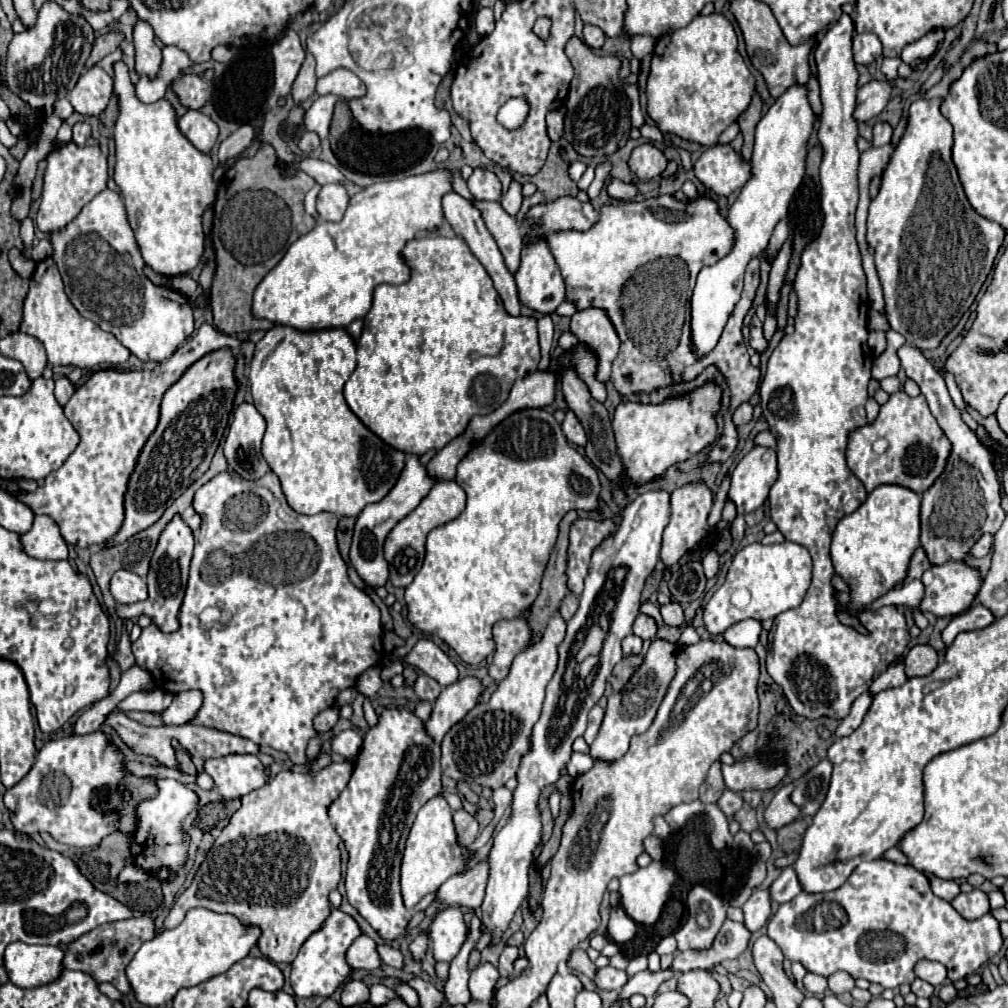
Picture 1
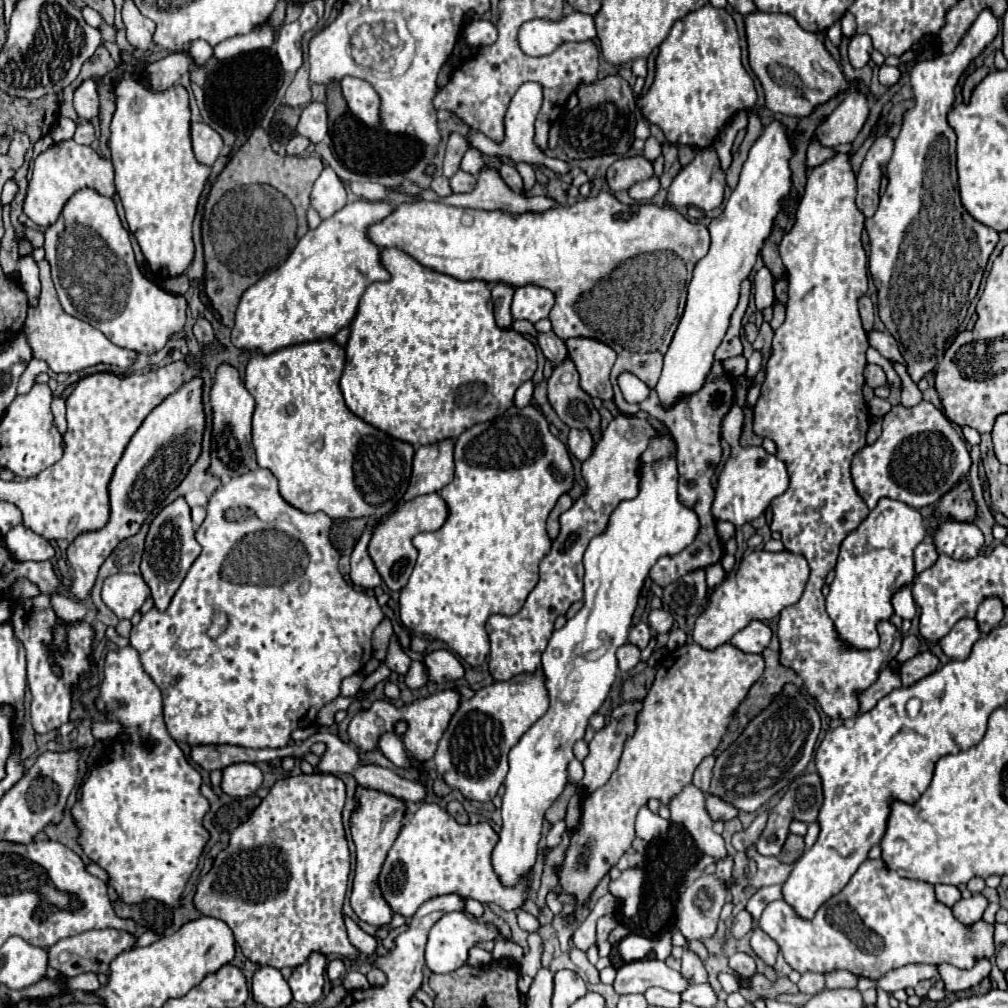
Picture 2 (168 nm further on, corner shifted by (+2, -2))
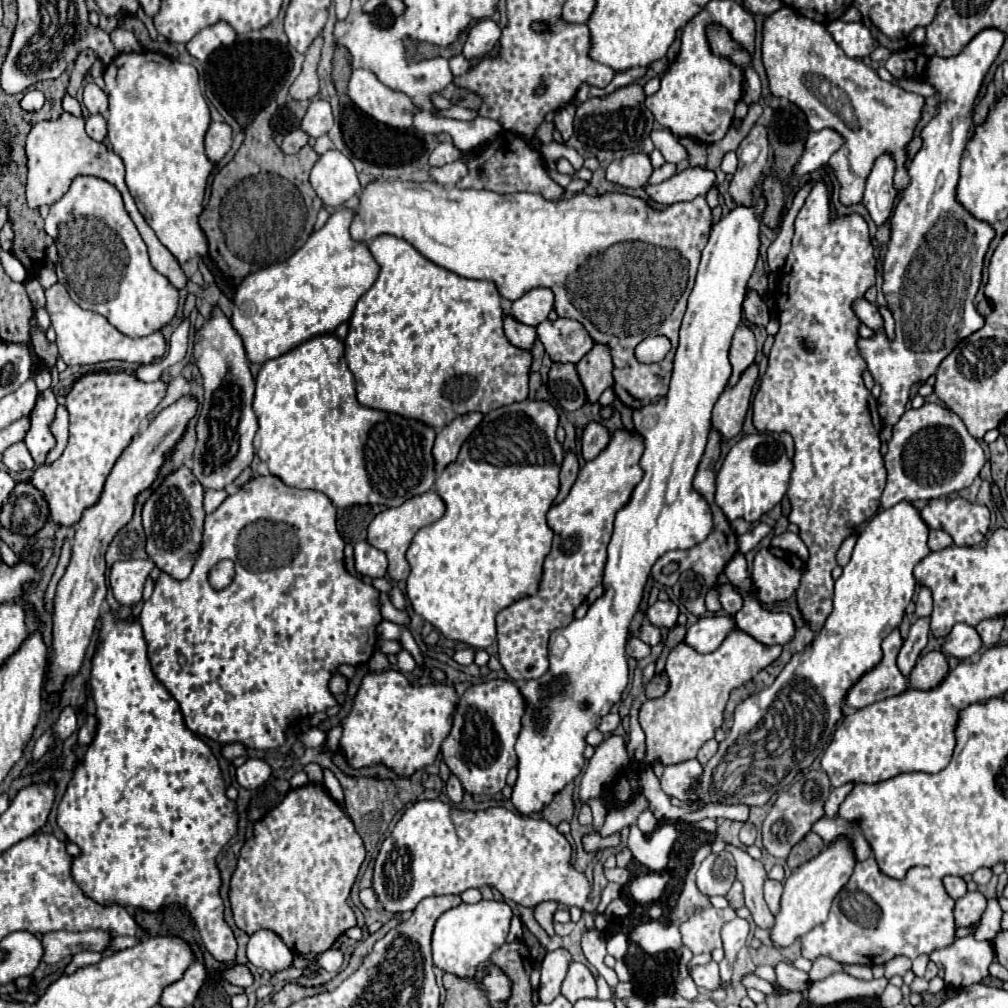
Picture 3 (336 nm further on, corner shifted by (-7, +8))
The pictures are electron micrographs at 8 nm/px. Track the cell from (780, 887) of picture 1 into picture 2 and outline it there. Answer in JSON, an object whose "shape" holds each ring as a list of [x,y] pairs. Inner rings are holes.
{"shape":[[[775,884],[775,886],[765,886],[765,888],[759,888],[747,902],[745,910],[753,916],[753,920],[759,920],[763,908],[773,902],[773,900],[779,900],[781,898],[781,886]]]}

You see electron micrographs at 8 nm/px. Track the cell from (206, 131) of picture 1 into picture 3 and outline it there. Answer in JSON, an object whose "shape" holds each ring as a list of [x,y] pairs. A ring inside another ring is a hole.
{"shape":[[[212,122],[206,132],[206,156],[216,164],[232,146],[232,128],[226,122]]]}

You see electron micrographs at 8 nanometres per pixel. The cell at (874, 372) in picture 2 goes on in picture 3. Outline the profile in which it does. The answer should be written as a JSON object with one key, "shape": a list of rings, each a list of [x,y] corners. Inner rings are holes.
{"shape":[[[984,28],[966,44],[966,48],[960,54],[952,58],[932,56],[926,66],[924,80],[930,86],[934,86],[938,92],[938,112],[920,132],[922,148],[912,158],[912,164],[908,168],[910,182],[906,188],[902,188],[900,202],[896,204],[894,216],[890,218],[890,240],[884,256],[882,292],[896,320],[896,338],[894,342],[890,342],[882,332],[876,332],[876,336],[870,340],[866,338],[858,340],[858,348],[868,364],[872,378],[882,386],[882,394],[878,398],[878,412],[884,424],[890,424],[890,426],[894,426],[904,414],[906,404],[910,402],[908,394],[912,384],[926,382],[926,378],[930,378],[936,372],[938,364],[954,350],[954,346],[966,336],[970,336],[972,332],[980,330],[984,324],[984,318],[976,312],[974,296],[980,288],[984,256],[988,252],[992,238],[996,236],[996,230],[992,228],[992,224],[974,218],[958,202],[956,188],[960,180],[960,158],[966,148],[968,134],[972,130],[974,100],[1002,44],[1004,44],[1004,34],[998,28]]]}

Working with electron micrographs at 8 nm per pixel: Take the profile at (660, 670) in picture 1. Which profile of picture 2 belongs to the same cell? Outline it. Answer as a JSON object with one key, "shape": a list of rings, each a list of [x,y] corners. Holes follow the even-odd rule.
{"shape":[[[623,702],[621,706],[617,706],[613,710],[611,720],[607,722],[607,726],[603,730],[599,730],[595,734],[595,738],[589,742],[589,756],[583,760],[585,776],[579,782],[579,796],[591,794],[593,790],[601,788],[609,780],[609,776],[617,770],[619,758],[621,758],[621,752],[623,752],[623,744],[635,730],[635,718],[637,718],[639,710],[641,710],[641,702]]]}

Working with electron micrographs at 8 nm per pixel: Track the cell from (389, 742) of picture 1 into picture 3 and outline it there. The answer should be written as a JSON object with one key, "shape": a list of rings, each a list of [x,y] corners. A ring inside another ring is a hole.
{"shape":[[[364,888],[362,892],[360,892],[360,902],[366,906],[366,908],[378,908],[378,896],[376,896],[376,892],[372,890],[372,888]]]}

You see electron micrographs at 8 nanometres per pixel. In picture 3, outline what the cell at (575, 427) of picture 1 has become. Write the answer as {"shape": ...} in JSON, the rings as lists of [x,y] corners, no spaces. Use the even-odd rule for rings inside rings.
{"shape":[[[588,422],[582,434],[582,456],[584,460],[596,458],[608,444],[610,432],[602,422]]]}

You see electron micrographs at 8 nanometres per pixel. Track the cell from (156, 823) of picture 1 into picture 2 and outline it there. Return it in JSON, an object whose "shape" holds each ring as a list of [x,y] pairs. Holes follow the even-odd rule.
{"shape":[[[125,646],[117,652],[109,652],[103,672],[105,678],[101,682],[95,708],[105,714],[107,722],[119,722],[123,730],[111,740],[105,758],[83,782],[81,798],[71,806],[71,818],[79,830],[77,842],[85,856],[109,874],[107,886],[111,886],[125,904],[139,904],[151,898],[179,908],[185,884],[209,842],[209,832],[203,826],[209,802],[201,794],[201,774],[187,762],[183,750],[169,736],[163,722],[161,690],[145,674],[137,650],[133,650],[133,646]]]}

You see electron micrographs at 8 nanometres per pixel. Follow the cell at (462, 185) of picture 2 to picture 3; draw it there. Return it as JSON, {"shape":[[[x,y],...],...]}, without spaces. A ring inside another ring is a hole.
{"shape":[[[454,162],[454,164],[446,164],[442,168],[432,168],[430,176],[442,184],[442,186],[454,186],[458,184],[464,176],[468,174],[468,166],[464,162]]]}

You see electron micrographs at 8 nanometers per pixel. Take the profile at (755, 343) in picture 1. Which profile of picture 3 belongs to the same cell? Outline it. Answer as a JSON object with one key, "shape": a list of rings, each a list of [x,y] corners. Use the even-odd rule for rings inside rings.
{"shape":[[[748,290],[748,294],[746,294],[744,314],[746,314],[748,322],[752,322],[752,324],[756,324],[756,326],[766,326],[768,320],[770,320],[770,314],[768,314],[766,304],[764,304],[762,298],[760,298],[756,292],[752,292],[752,290]]]}

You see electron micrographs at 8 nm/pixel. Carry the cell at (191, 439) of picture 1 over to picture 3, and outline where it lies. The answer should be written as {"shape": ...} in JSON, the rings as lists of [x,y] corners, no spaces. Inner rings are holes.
{"shape":[[[182,396],[168,408],[160,410],[146,428],[138,432],[138,436],[128,444],[118,462],[114,464],[106,488],[102,492],[102,500],[94,508],[88,508],[76,528],[72,540],[72,560],[58,582],[56,598],[54,598],[54,628],[52,628],[52,668],[48,678],[48,690],[58,692],[64,680],[72,674],[78,674],[90,636],[94,632],[96,620],[100,618],[104,596],[106,596],[106,562],[104,554],[112,538],[132,520],[134,506],[138,496],[148,490],[160,476],[162,464],[170,458],[174,446],[184,438],[188,422],[196,416],[198,400],[194,396]]]}

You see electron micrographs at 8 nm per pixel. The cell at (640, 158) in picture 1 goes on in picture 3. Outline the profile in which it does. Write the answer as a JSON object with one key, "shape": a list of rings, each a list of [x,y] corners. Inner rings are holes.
{"shape":[[[638,152],[638,154],[628,154],[620,160],[614,160],[606,170],[606,178],[620,186],[640,188],[640,186],[646,186],[652,170],[654,168],[652,168],[650,156],[646,152]]]}

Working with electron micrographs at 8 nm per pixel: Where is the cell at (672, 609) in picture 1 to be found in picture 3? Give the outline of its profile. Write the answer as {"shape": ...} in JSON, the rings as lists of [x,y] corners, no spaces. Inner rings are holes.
{"shape":[[[666,600],[666,602],[656,602],[654,606],[650,606],[648,608],[648,612],[646,612],[646,616],[648,616],[648,620],[654,624],[654,626],[658,626],[658,628],[672,628],[672,626],[676,626],[676,618],[678,618],[678,614],[680,614],[680,610],[678,610],[678,606],[674,604],[674,602],[670,602],[670,600]]]}

